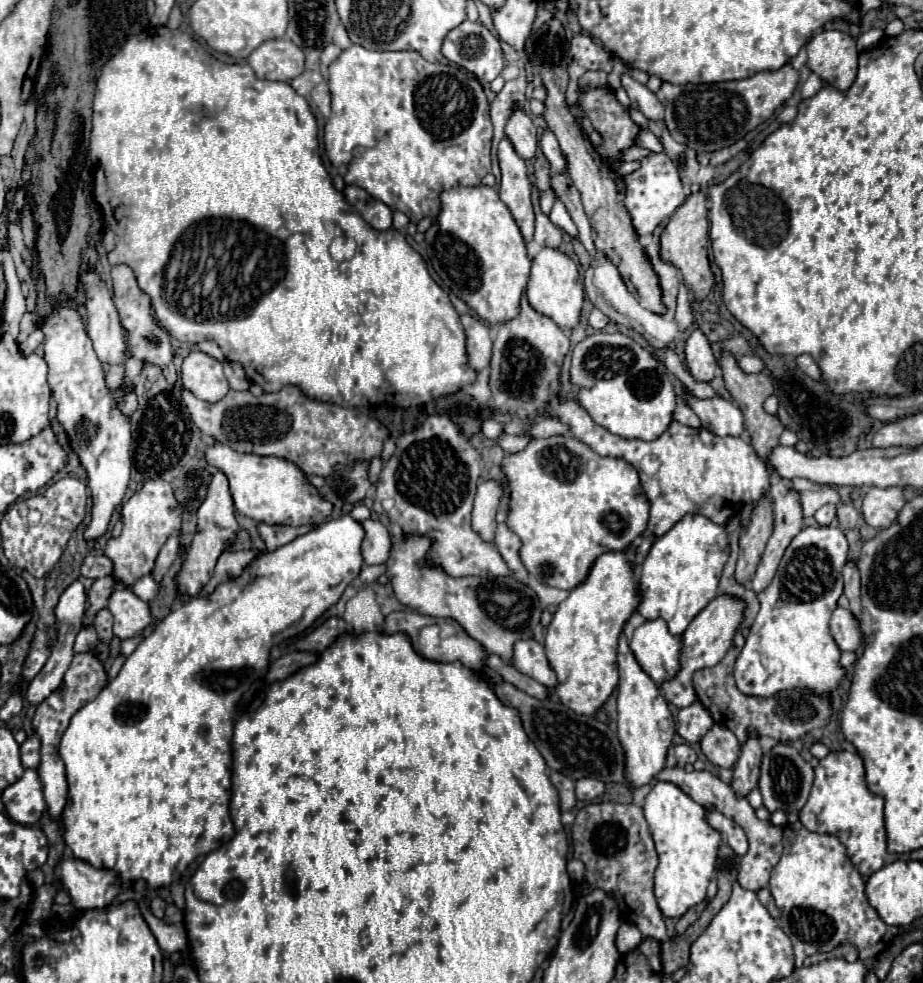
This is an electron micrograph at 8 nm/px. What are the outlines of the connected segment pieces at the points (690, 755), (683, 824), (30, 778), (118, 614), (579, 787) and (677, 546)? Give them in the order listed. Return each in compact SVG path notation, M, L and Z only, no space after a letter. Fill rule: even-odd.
M676 745L674 747L674 755L676 755L676 763L678 763L678 767L684 767L686 763L694 763L696 761L696 753L694 753L694 749L690 747L690 745Z
M658 781L652 785L644 803L644 817L658 851L658 867L654 875L658 907L664 917L682 917L706 897L722 837L704 821L704 807L692 801L674 783Z
M24 769L24 775L14 785L4 789L2 801L12 821L22 825L34 825L46 809L42 783L36 769Z
M126 587L112 591L108 609L114 615L114 635L120 639L128 639L128 637L144 631L152 621L148 603L140 601Z
M582 777L576 781L576 797L578 801L594 801L598 795L602 795L604 783L598 779Z
M684 515L668 533L656 539L640 567L638 613L644 619L664 619L672 635L680 637L688 623L718 593L722 569L728 561L726 529L704 515Z

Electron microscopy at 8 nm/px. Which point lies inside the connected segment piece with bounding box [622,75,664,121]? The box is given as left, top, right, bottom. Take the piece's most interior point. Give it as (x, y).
(641, 97)

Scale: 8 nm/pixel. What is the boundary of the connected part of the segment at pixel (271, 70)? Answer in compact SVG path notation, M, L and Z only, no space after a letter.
M290 39L262 43L246 59L258 79L292 81L304 71L304 53Z

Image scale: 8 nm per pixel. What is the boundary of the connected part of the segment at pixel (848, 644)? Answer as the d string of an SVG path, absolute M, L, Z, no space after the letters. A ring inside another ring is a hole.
M844 607L834 609L830 619L830 633L842 651L856 651L864 637L860 631L860 621L850 613L850 609Z

